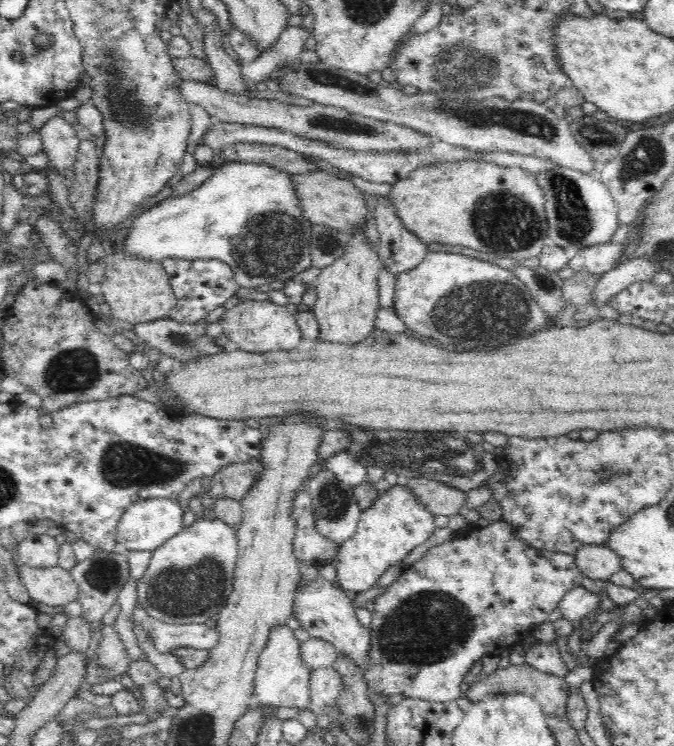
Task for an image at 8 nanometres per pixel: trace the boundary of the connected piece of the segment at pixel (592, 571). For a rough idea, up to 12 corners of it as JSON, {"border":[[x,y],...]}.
{"border":[[605,544],[584,546],[573,556],[583,578],[611,582],[620,559]]}

